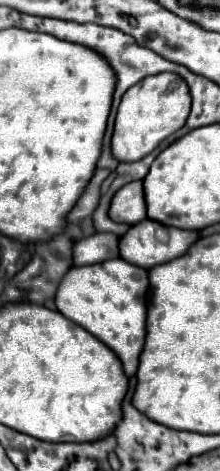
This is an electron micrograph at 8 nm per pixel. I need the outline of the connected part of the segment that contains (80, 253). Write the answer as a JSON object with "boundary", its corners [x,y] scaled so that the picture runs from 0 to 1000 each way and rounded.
{"boundary":[[[432,495],[341,516],[332,554],[341,563],[423,563],[486,550],[541,546],[541,503],[514,495]]]}

